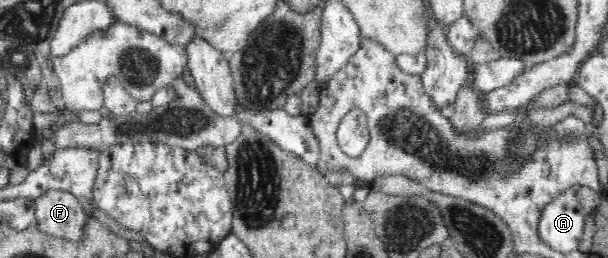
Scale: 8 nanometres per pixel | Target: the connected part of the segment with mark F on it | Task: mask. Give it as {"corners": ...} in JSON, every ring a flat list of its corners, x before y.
{"corners":[[50,190,34,200,35,220,43,233,55,237,82,239,82,227,86,221,80,202,71,193]]}

